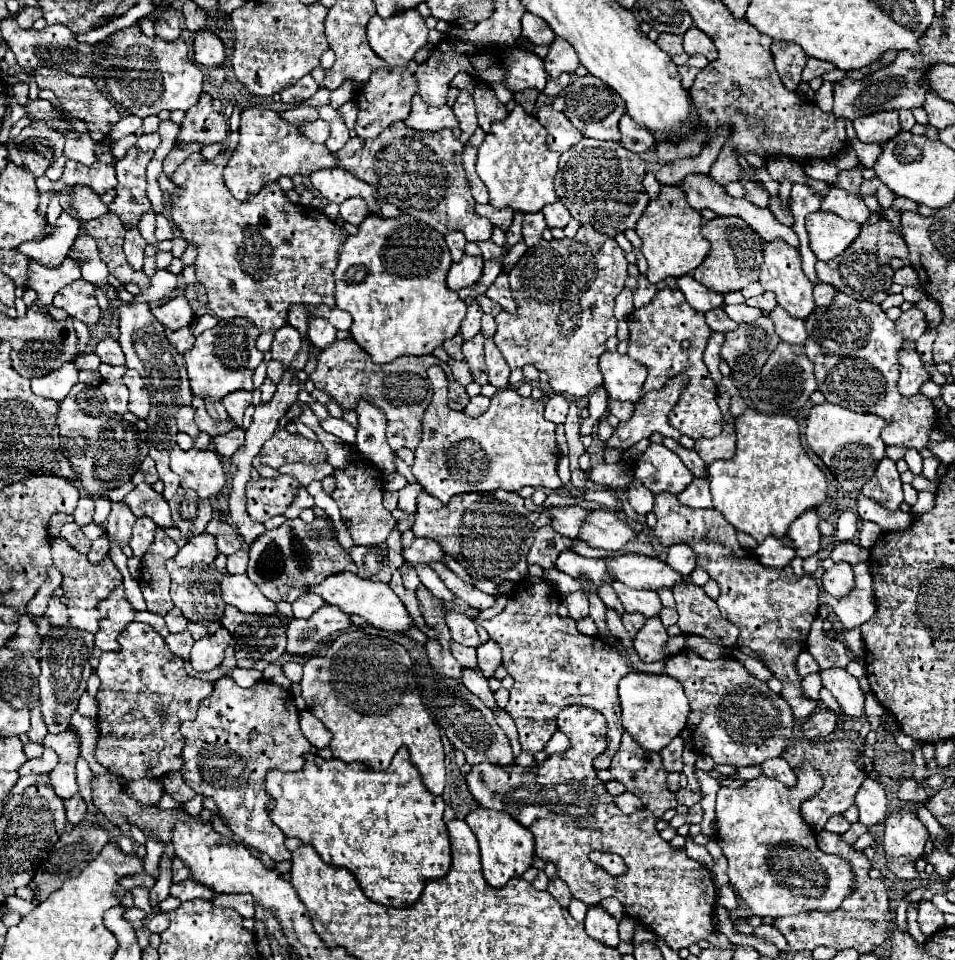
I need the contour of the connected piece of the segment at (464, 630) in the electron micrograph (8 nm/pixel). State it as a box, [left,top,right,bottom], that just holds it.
[444,610,480,648]

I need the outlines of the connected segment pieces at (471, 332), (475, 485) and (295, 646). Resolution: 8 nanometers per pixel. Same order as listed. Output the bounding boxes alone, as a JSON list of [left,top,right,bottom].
[[460,298,482,340],[412,366,562,502],[288,604,350,656]]

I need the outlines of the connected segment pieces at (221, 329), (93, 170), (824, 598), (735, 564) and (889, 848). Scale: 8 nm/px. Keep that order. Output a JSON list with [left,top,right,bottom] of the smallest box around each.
[[184,318,264,402],[36,160,116,194],[820,562,876,628],[652,492,820,718],[882,810,928,860]]

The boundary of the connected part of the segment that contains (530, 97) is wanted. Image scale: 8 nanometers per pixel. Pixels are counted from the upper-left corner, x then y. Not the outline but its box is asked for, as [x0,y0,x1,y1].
[506,90,538,114]

